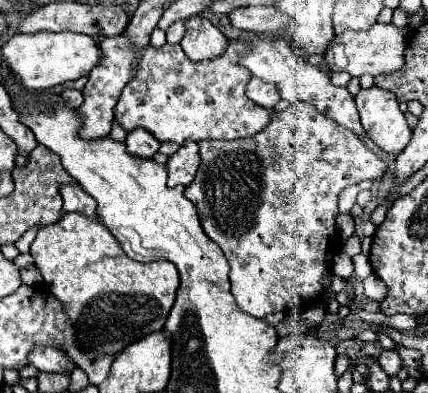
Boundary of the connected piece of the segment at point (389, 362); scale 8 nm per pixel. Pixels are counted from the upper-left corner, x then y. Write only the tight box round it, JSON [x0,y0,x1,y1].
[378,350,402,374]

